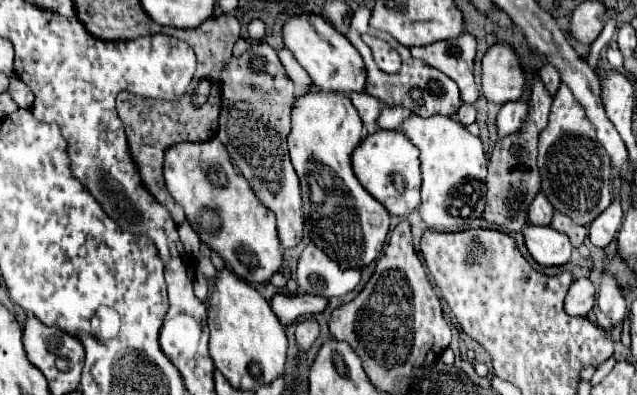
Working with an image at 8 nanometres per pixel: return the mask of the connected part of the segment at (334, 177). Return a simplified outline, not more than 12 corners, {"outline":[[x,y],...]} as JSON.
{"outline":[[311,85],[287,143],[311,241],[369,265],[387,209],[351,169],[363,139],[345,93]]}

